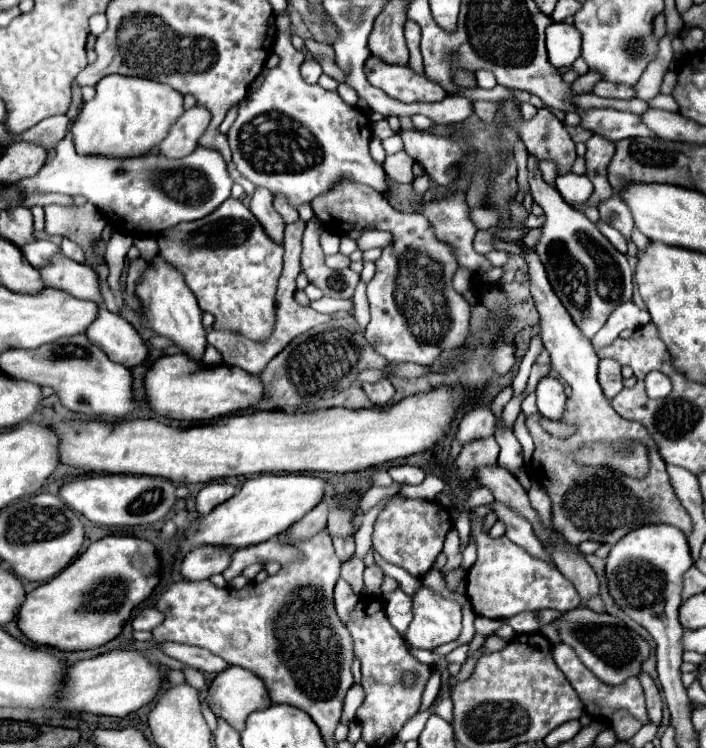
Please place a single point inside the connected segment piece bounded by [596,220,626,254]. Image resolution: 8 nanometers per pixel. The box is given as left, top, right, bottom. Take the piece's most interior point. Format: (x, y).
(617, 238)

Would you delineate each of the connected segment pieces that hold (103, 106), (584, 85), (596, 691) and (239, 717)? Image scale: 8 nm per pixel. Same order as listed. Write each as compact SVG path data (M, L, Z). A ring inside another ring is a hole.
M112 74L96 84L96 96L84 102L70 132L80 154L140 156L154 150L168 136L180 114L184 114L184 98L168 84Z
M590 70L588 74L580 76L580 78L572 84L572 90L574 90L574 92L578 92L578 94L586 94L586 92L590 92L590 90L592 90L592 86L594 86L598 80L600 80L600 78L596 78L596 74Z
M552 644L552 656L554 656L554 662L558 664L558 668L564 672L564 676L570 680L570 684L574 686L574 690L578 692L586 712L594 718L594 720L608 720L608 716L614 712L614 710L628 710L632 716L636 716L642 724L648 722L648 714L646 714L646 706L644 706L644 692L642 692L642 686L640 686L640 680L638 676L632 676L628 678L624 684L620 686L608 686L604 684L602 680L598 680L582 662L580 658L576 656L576 652L572 652L572 648L568 648L566 644Z
M230 666L212 680L212 684L208 686L206 702L208 702L210 710L216 714L216 718L226 720L232 728L236 728L236 732L244 730L244 722L246 722L248 714L252 714L256 710L264 710L270 706L270 698L268 698L268 692L264 688L264 682L240 666Z

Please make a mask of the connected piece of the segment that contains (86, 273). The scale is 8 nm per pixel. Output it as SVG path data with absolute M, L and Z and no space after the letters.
M56 254L46 268L40 268L40 272L46 286L60 288L76 298L92 300L96 304L104 302L98 274L90 264L80 264L62 254Z

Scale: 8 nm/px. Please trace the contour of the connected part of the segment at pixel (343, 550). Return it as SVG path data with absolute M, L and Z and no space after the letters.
M334 536L332 542L334 542L336 554L338 554L338 558L340 558L342 562L348 560L348 558L354 554L354 536L344 536L344 538Z

